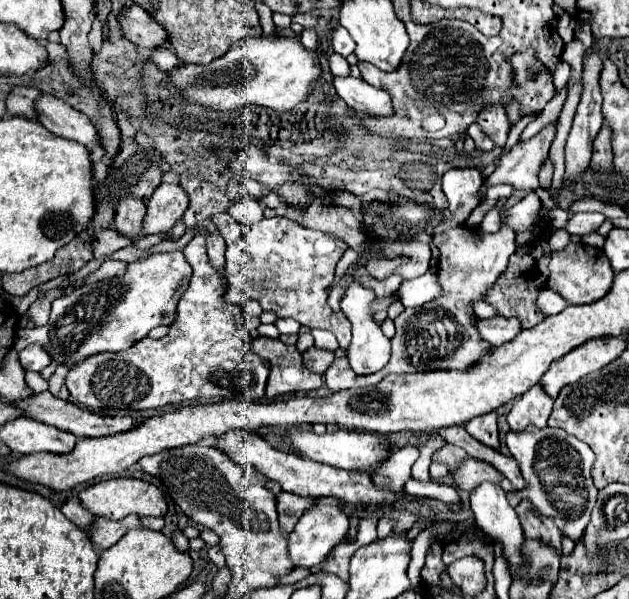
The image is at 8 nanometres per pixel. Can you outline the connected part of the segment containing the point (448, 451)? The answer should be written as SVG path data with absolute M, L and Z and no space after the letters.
M446 443L441 450L437 450L437 452L431 456L433 462L443 462L443 464L447 464L451 474L459 468L459 464L465 462L465 458L467 458L467 454L463 452L463 449L450 443Z

